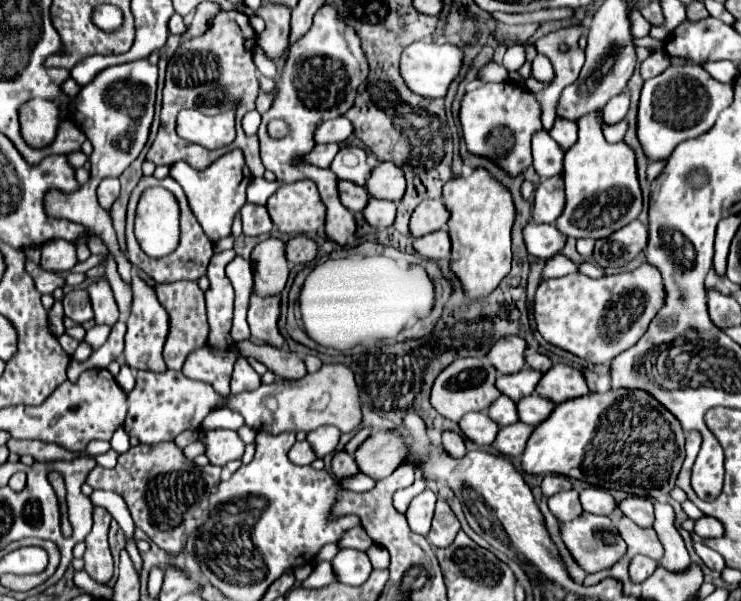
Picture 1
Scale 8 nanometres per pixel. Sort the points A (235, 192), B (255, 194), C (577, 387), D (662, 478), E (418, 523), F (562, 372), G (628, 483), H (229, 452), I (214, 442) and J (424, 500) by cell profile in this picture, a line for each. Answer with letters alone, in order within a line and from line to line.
A
B
C F
D G
E J
H I

